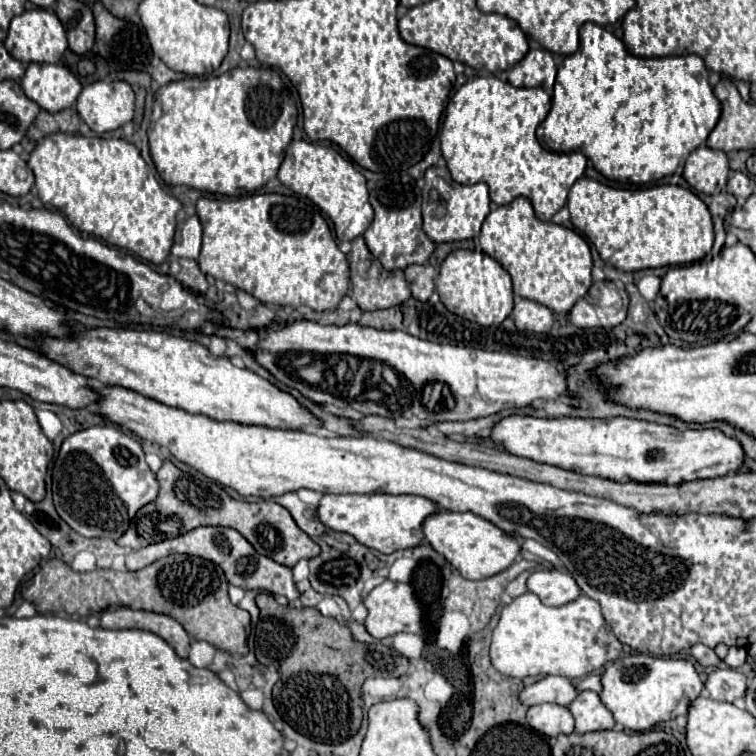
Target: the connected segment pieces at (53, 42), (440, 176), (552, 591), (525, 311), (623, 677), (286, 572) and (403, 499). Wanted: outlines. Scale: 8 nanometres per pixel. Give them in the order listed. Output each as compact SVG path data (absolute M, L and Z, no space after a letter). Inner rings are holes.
M31 9L17 17L13 17L9 25L9 35L5 39L5 47L11 57L29 65L29 63L57 63L67 49L65 29L59 23L57 15L49 9Z
M429 167L423 187L423 231L433 243L473 239L481 231L481 223L491 211L489 189L485 183L461 185L455 183L447 167Z
M557 569L531 573L527 579L527 589L535 593L543 605L553 605L553 607L565 605L581 595L575 579L569 573Z
M517 299L513 313L511 313L515 325L519 331L531 331L531 333L547 333L553 327L553 313L531 299Z
M629 653L609 663L601 673L601 703L613 713L613 719L631 731L647 731L661 721L687 715L687 707L699 697L703 681L699 679L691 661L651 657L643 653Z
M197 527L185 535L173 537L173 539L165 539L153 545L147 545L143 549L131 551L127 555L127 569L129 571L139 571L147 565L151 565L153 561L171 555L171 553L185 553L185 555L195 555L195 557L203 557L207 561L213 561L215 565L219 565L229 581L229 585L237 585L241 589L259 589L259 591L267 591L271 595L283 595L289 601L299 599L299 591L293 583L293 575L291 569L285 565L275 563L273 559L259 555L253 545L235 529L227 529L227 527Z
M323 495L321 505L317 509L319 521L335 531L343 531L353 535L359 543L379 551L393 553L397 549L411 549L423 541L423 521L437 513L437 503L419 497L419 495Z

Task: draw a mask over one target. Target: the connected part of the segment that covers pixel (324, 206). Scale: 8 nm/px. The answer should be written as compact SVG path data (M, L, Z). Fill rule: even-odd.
M293 141L287 147L285 159L279 167L279 181L291 191L309 197L335 225L335 235L339 241L351 241L365 233L365 229L373 221L373 209L369 205L367 181L365 177L347 161L343 155L333 151L331 147L309 143L309 141Z

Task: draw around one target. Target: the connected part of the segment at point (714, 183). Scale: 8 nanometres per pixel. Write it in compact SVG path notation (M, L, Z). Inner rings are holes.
M701 145L687 157L683 177L699 193L719 193L727 185L729 177L727 155L723 151Z

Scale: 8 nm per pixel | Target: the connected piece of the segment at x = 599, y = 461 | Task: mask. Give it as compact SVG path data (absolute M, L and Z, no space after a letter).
M511 415L501 419L491 439L503 443L503 447L517 455L537 463L579 471L583 475L595 475L617 483L663 483L677 485L695 479L723 477L743 467L743 447L735 437L723 435L719 429L685 429L677 431L671 425L659 425L639 419L615 417L605 423L601 419L539 419L527 415Z

